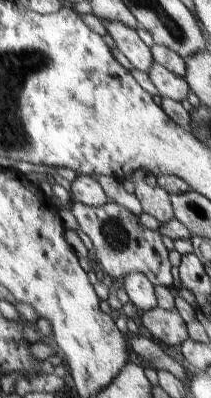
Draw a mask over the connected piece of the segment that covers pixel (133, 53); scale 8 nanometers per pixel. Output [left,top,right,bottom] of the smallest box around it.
[102,19,155,74]

